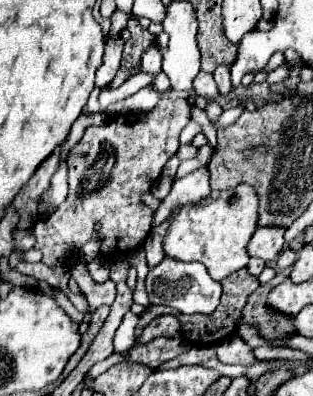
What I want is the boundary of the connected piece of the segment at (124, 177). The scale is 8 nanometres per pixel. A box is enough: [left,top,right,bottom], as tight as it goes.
[33,98,191,266]

